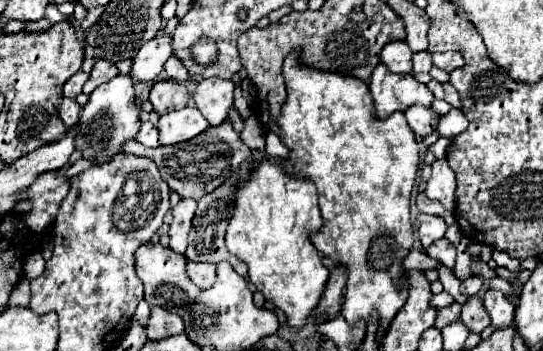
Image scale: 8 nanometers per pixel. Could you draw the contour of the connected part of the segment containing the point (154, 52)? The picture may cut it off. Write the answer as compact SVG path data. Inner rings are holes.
M160 31L160 35L152 37L148 43L144 43L132 65L132 79L134 81L156 81L166 59L172 55L172 35Z

